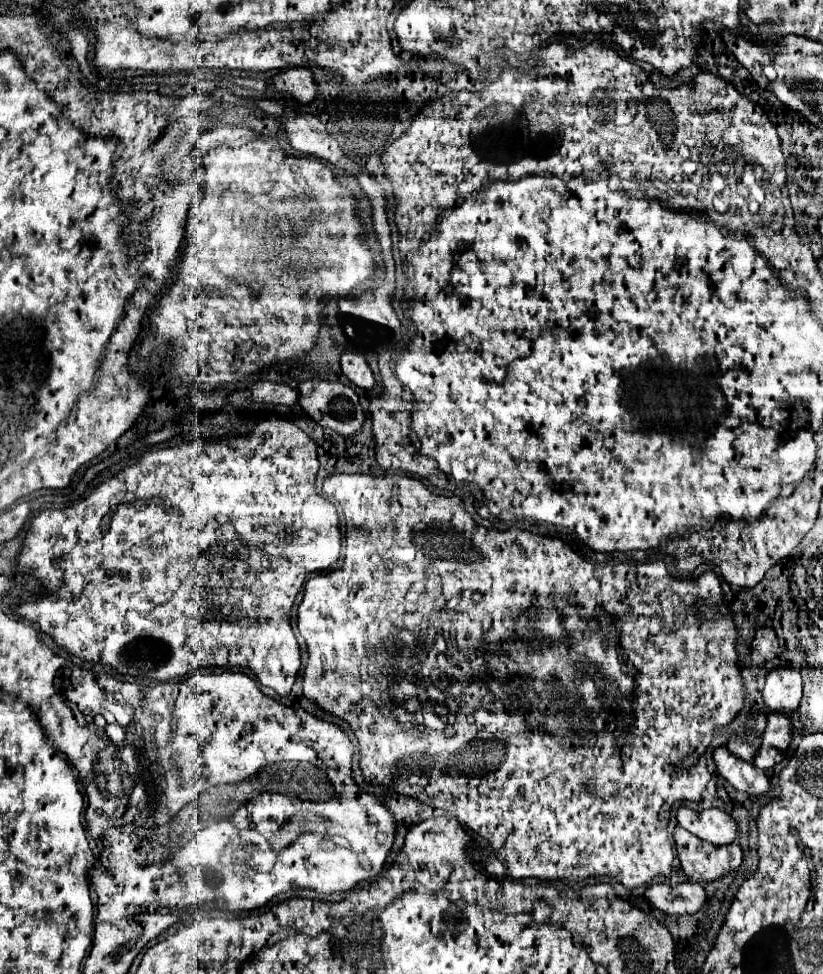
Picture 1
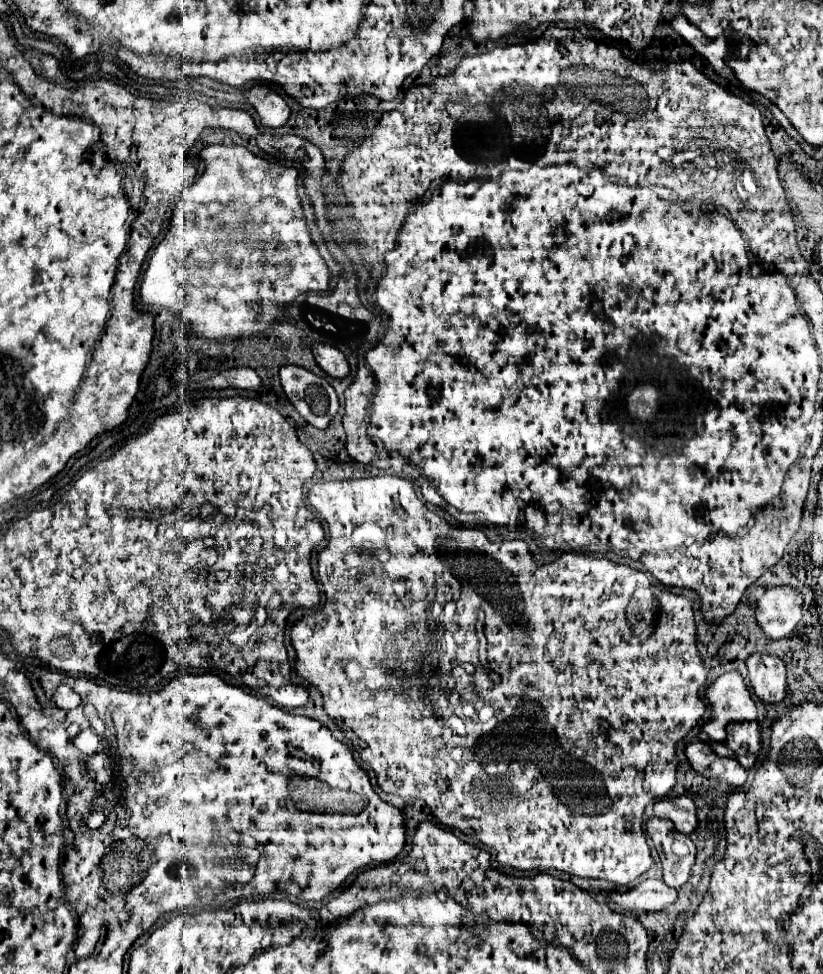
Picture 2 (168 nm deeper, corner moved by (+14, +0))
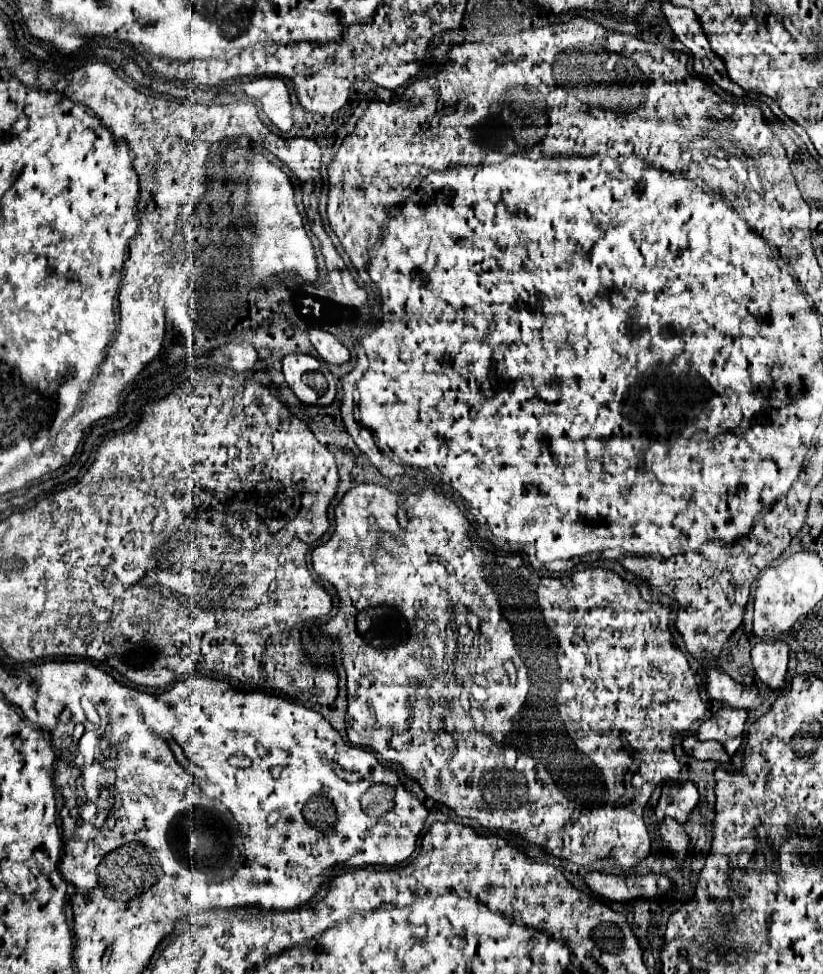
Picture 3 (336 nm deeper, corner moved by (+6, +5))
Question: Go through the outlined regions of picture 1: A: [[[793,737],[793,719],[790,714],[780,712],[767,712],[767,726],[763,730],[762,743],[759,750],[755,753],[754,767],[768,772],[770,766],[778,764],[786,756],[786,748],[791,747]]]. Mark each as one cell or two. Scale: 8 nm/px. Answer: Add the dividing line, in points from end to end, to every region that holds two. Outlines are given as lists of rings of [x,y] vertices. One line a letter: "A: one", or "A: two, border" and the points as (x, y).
A: one

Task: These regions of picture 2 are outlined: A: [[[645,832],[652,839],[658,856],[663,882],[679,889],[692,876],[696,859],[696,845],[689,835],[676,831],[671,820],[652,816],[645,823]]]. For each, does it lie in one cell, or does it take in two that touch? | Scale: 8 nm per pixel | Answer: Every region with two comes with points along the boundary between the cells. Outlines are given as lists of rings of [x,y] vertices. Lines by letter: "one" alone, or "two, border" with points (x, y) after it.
A: one

